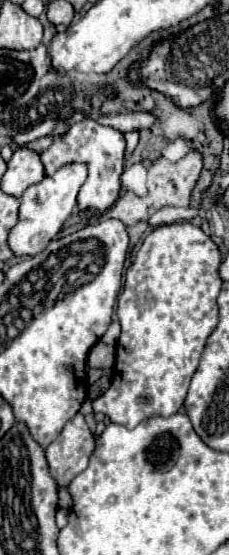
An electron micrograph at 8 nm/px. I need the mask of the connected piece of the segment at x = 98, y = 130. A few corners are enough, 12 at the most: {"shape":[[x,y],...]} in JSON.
{"shape":[[84,119],[56,139],[46,175],[88,163],[78,209],[106,211],[120,195],[126,139]]}

